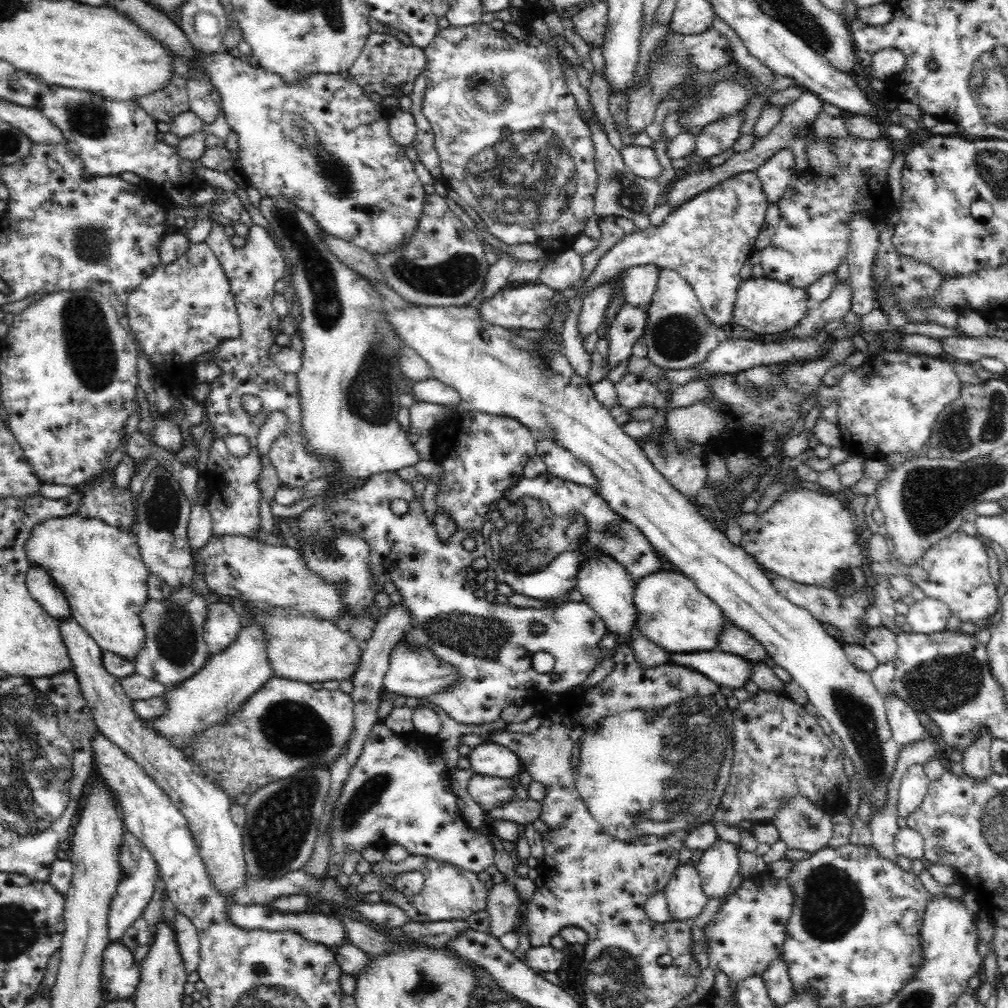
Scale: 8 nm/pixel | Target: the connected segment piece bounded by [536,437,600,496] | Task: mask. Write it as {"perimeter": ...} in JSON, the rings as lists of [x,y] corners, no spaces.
{"perimeter":[[[548,437],[538,439],[536,457],[547,465],[549,474],[589,488],[596,496],[600,496],[600,483],[592,470],[577,460],[568,450],[550,443]]]}

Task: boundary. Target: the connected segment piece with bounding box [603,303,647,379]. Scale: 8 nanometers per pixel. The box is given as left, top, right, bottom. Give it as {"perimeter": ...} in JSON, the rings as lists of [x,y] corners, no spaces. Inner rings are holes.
{"perimeter":[[[628,303],[618,310],[609,327],[610,342],[603,362],[604,379],[608,379],[608,374],[632,355],[634,341],[643,334],[646,313],[647,308],[636,308]]]}

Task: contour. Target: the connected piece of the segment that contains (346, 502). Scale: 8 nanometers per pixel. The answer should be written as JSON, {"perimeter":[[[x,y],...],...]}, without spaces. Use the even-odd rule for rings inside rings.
{"perimeter":[[[384,472],[372,476],[362,488],[340,496],[336,502],[318,502],[304,511],[299,517],[300,529],[303,536],[300,541],[316,539],[320,543],[327,543],[334,535],[334,530],[339,534],[349,532],[362,536],[370,545],[370,573],[376,577],[378,592],[383,590],[383,584],[390,579],[396,585],[396,589],[402,594],[402,603],[410,609],[412,615],[412,627],[408,630],[406,639],[417,647],[428,645],[432,652],[441,660],[450,662],[460,675],[460,680],[444,694],[436,694],[428,698],[432,704],[440,706],[446,714],[449,714],[456,722],[462,724],[488,724],[499,718],[500,711],[516,700],[534,702],[538,698],[556,694],[565,700],[571,698],[571,692],[576,686],[582,686],[588,674],[604,660],[606,649],[600,647],[600,642],[608,636],[608,627],[602,617],[584,601],[572,601],[565,597],[548,600],[543,607],[513,607],[500,604],[496,606],[491,598],[481,599],[474,596],[468,581],[464,579],[462,571],[470,566],[476,558],[484,557],[484,537],[486,533],[476,531],[457,531],[454,537],[446,544],[442,544],[436,538],[436,529],[427,522],[425,513],[420,504],[422,499],[415,498],[412,494],[411,484],[406,484],[396,476],[395,472]],[[392,500],[406,500],[408,508],[403,515],[397,516],[390,509]],[[471,538],[475,542],[473,550],[467,550],[464,540]],[[539,624],[542,631],[534,633],[532,626]],[[522,648],[524,654],[517,654],[517,649]],[[535,652],[549,652],[556,663],[552,672],[536,673],[531,666],[531,655]]]}

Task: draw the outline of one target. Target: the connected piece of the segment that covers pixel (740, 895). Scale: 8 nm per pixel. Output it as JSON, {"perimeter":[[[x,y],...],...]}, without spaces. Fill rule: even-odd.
{"perimeter":[[[768,868],[743,878],[740,887],[724,899],[704,926],[704,951],[710,970],[724,972],[732,984],[750,976],[763,976],[768,966],[781,958],[793,905],[787,878],[775,878]]]}

